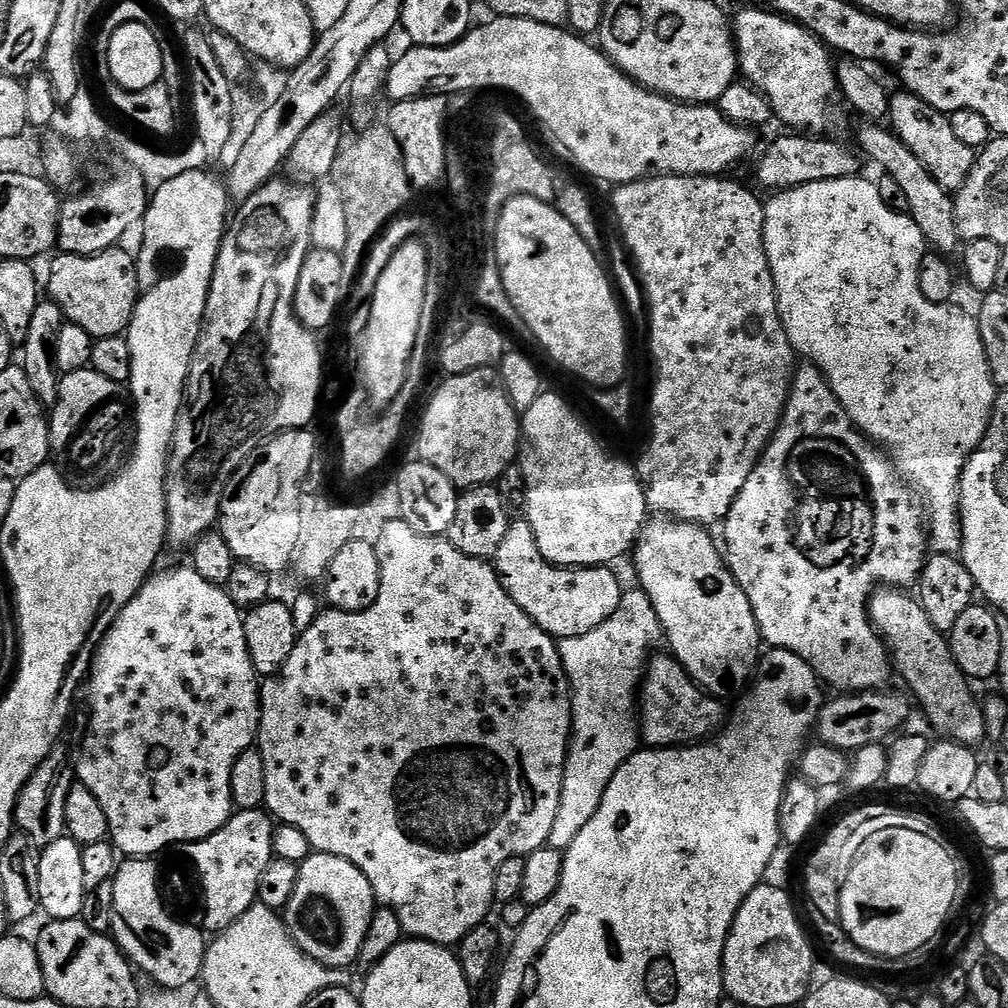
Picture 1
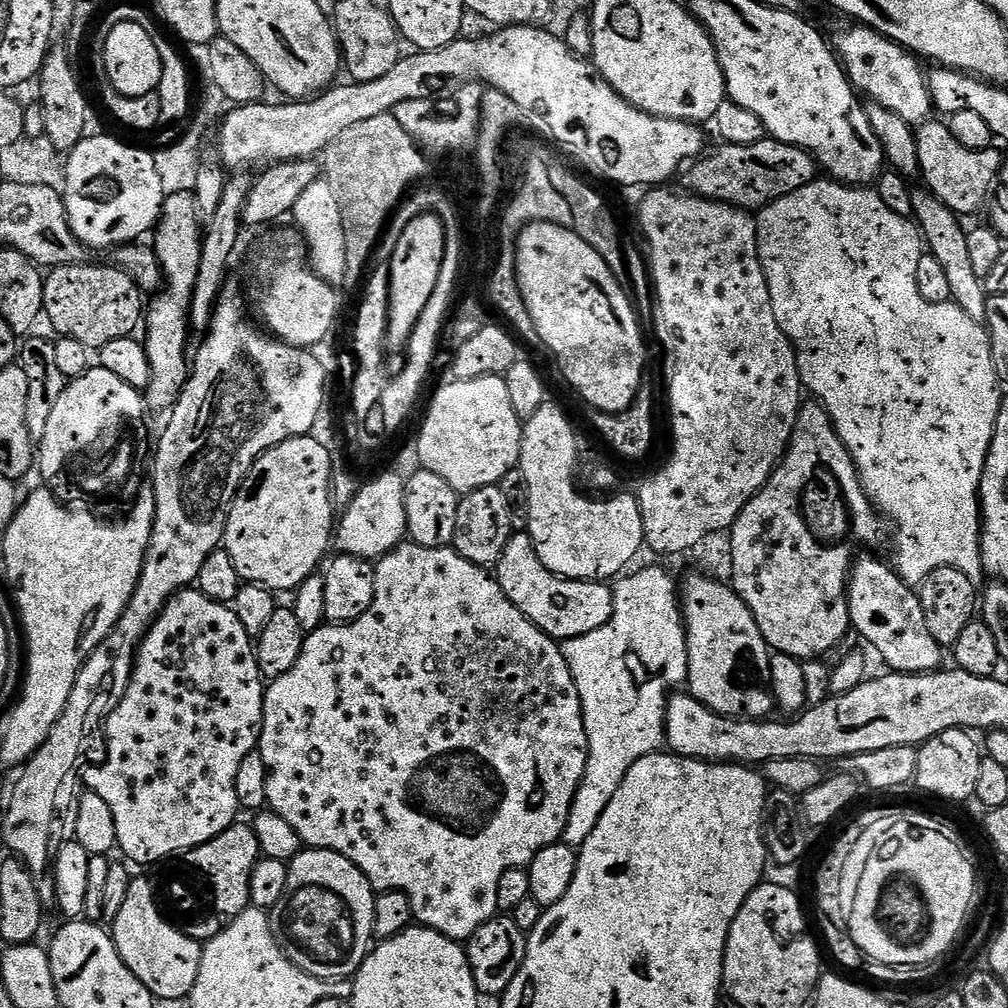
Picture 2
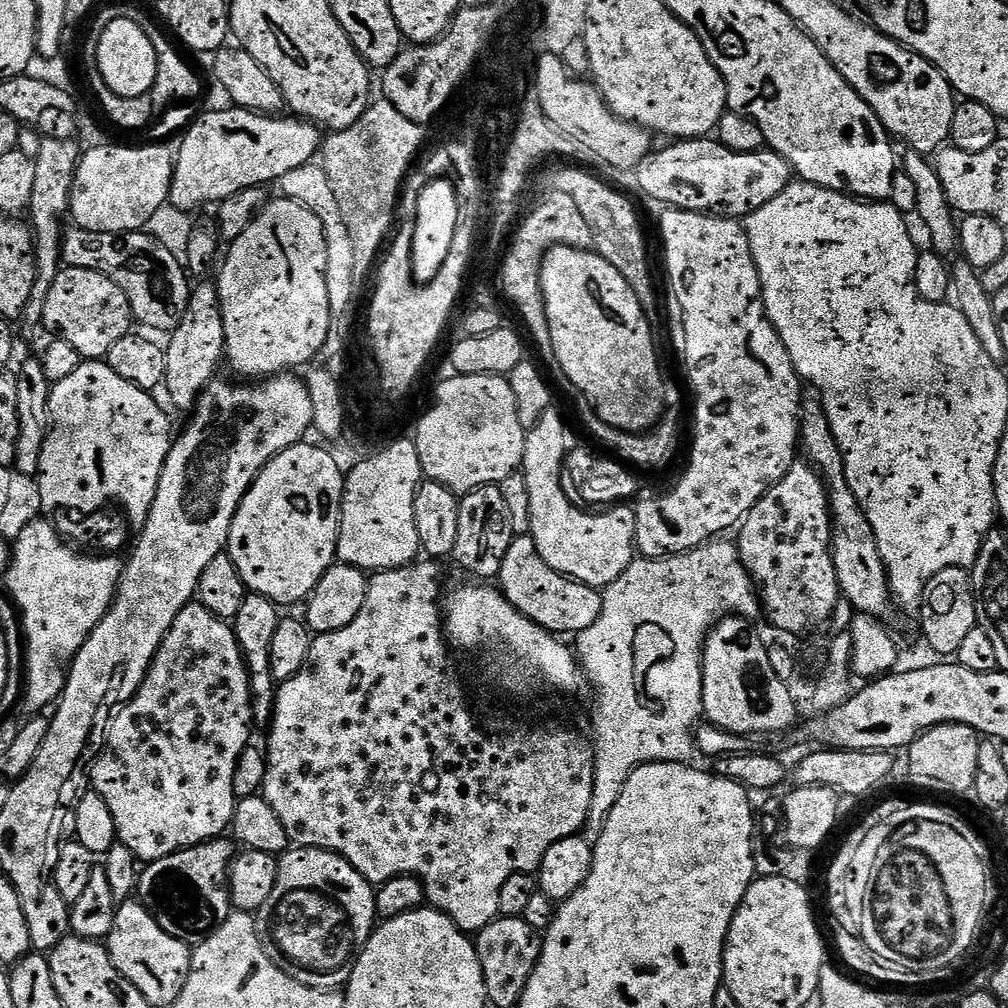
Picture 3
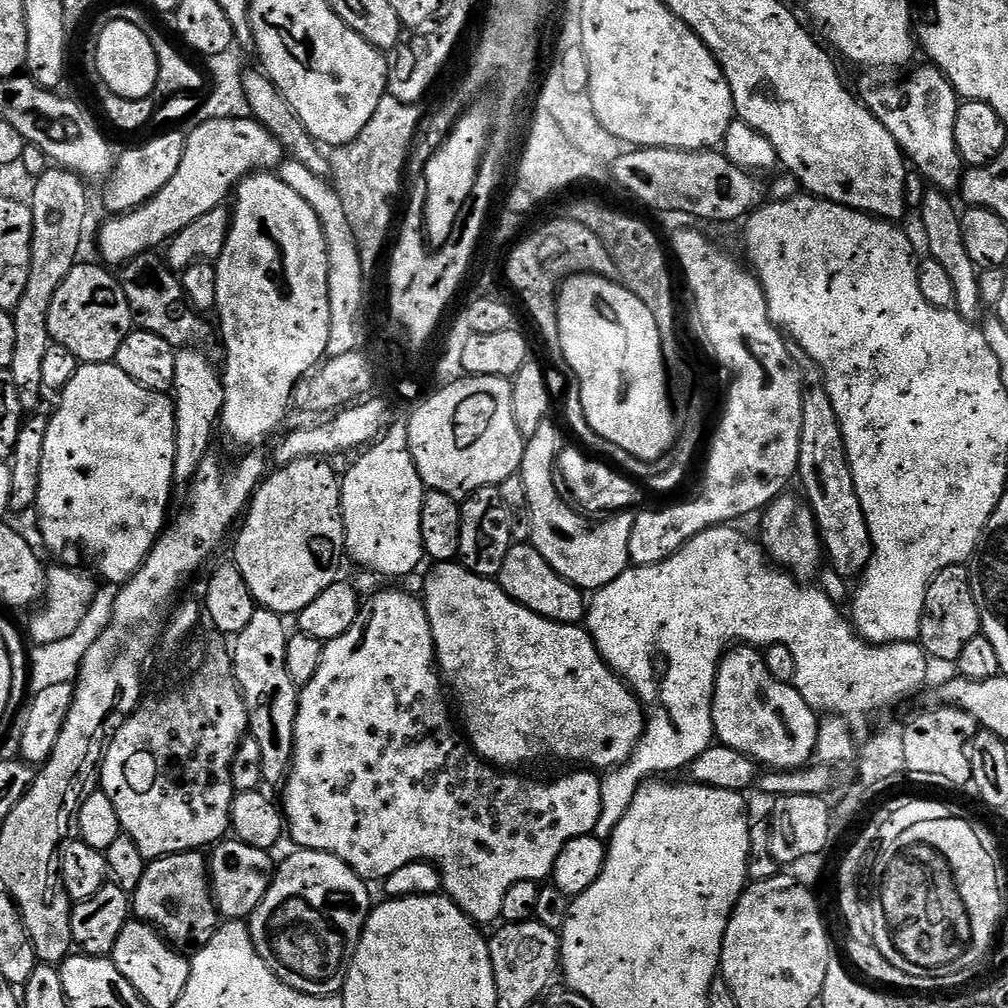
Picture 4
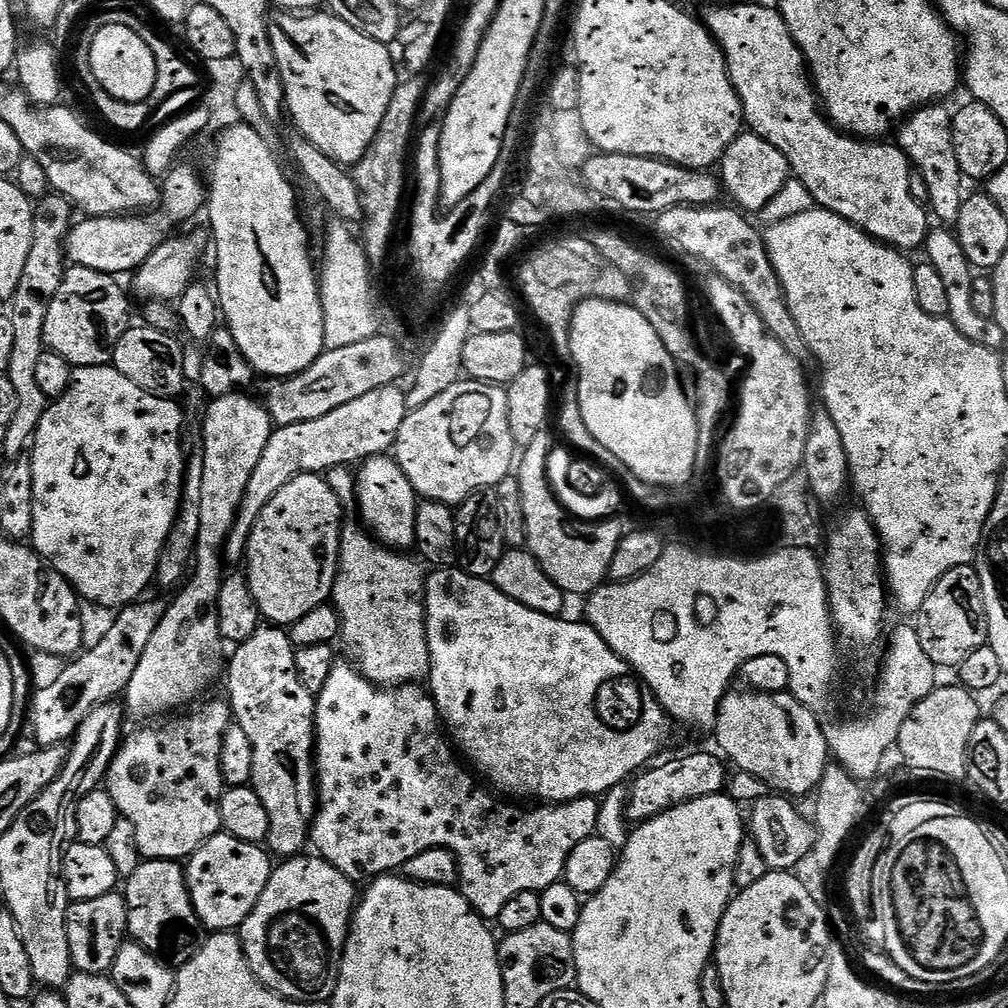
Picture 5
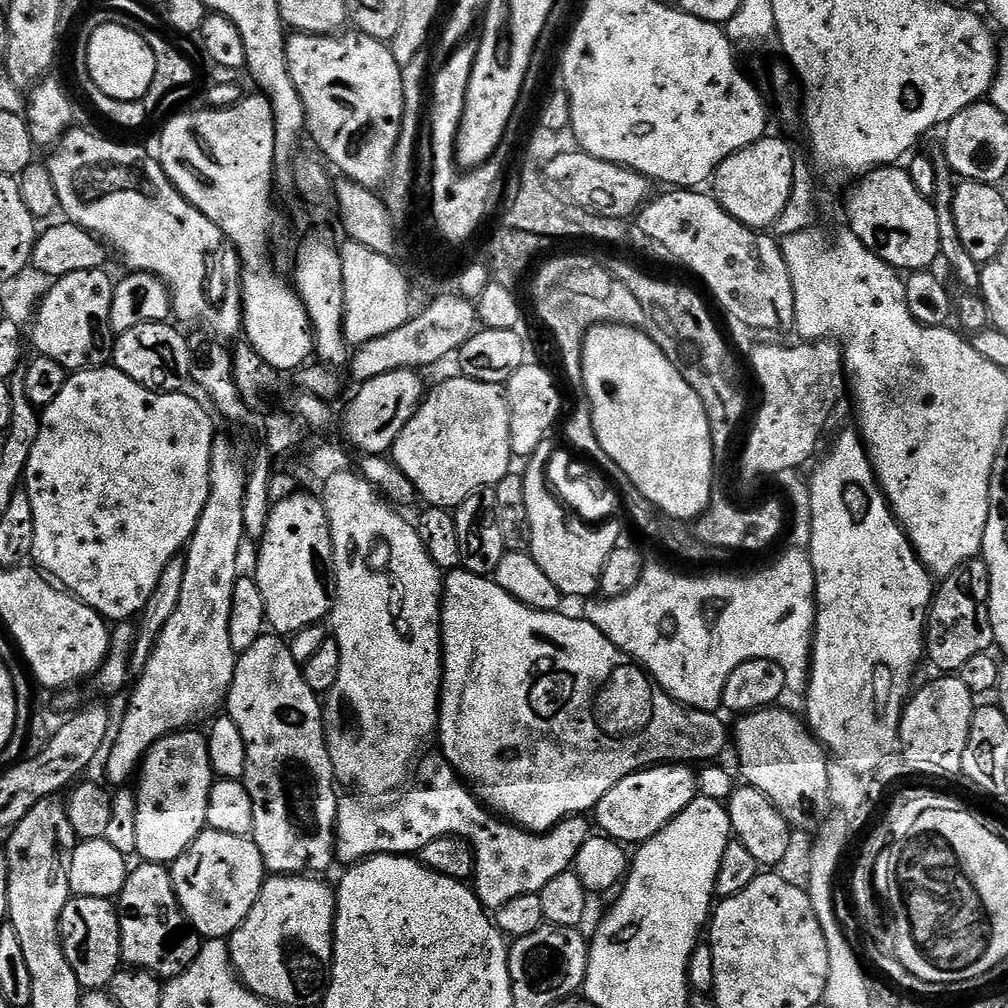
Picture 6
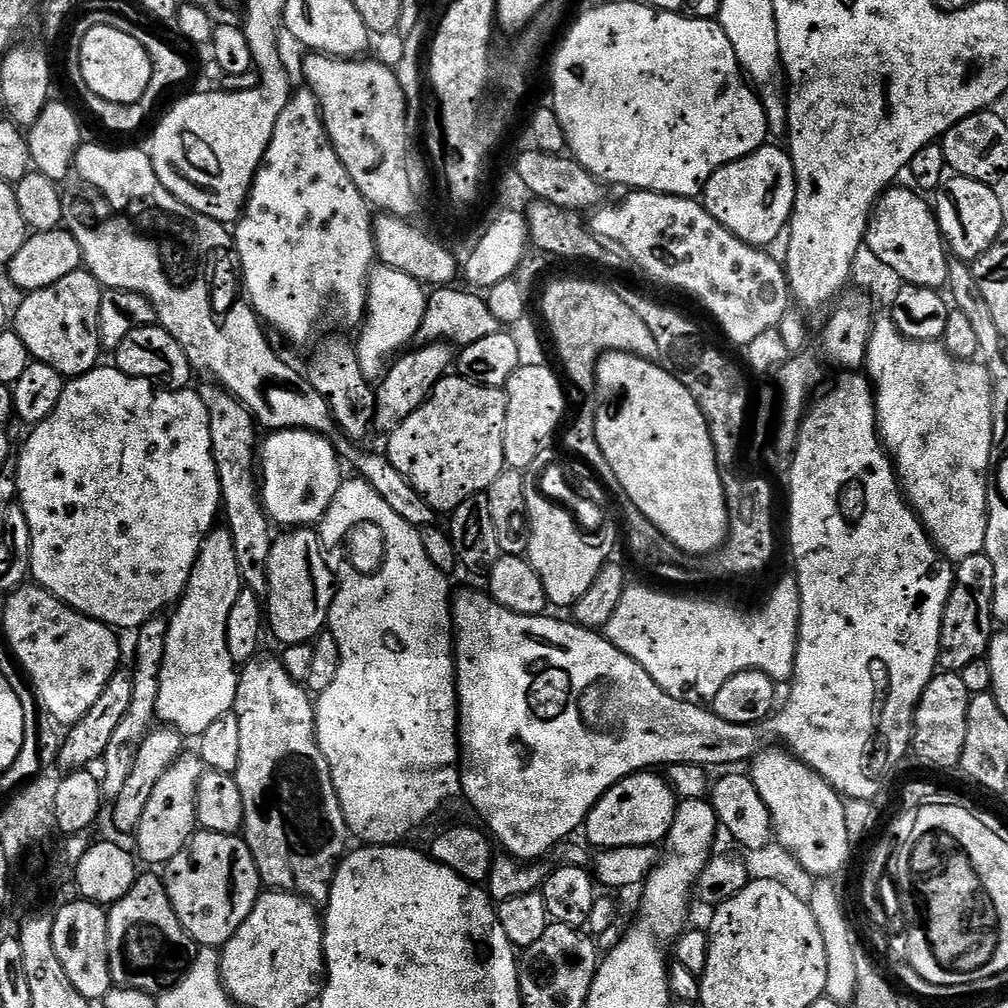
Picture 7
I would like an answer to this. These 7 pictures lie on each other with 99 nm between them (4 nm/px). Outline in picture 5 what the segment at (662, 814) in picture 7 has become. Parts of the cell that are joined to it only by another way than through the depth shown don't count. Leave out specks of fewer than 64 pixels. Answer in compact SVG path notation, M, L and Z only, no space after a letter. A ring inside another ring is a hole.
M715 751L712 752L692 752L689 756L680 756L677 760L666 761L665 764L657 763L655 766L645 767L628 788L628 820L652 820L666 810L677 808L679 804L703 796L721 795L727 789L730 772L725 761Z

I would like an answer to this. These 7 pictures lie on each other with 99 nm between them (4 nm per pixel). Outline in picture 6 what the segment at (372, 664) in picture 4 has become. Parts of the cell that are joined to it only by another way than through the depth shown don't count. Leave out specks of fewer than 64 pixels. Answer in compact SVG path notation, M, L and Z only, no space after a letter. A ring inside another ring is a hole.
M425 755L419 761L414 772L416 785L409 787L397 804L377 812L360 804L339 809L336 817L336 860L339 863L351 866L372 856L412 856L435 840L467 840L476 855L474 891L488 910L498 910L516 898L537 895L550 886L554 878L575 865L578 850L590 835L583 815L569 816L548 832L525 832L489 812L456 775L446 757L435 755Z

